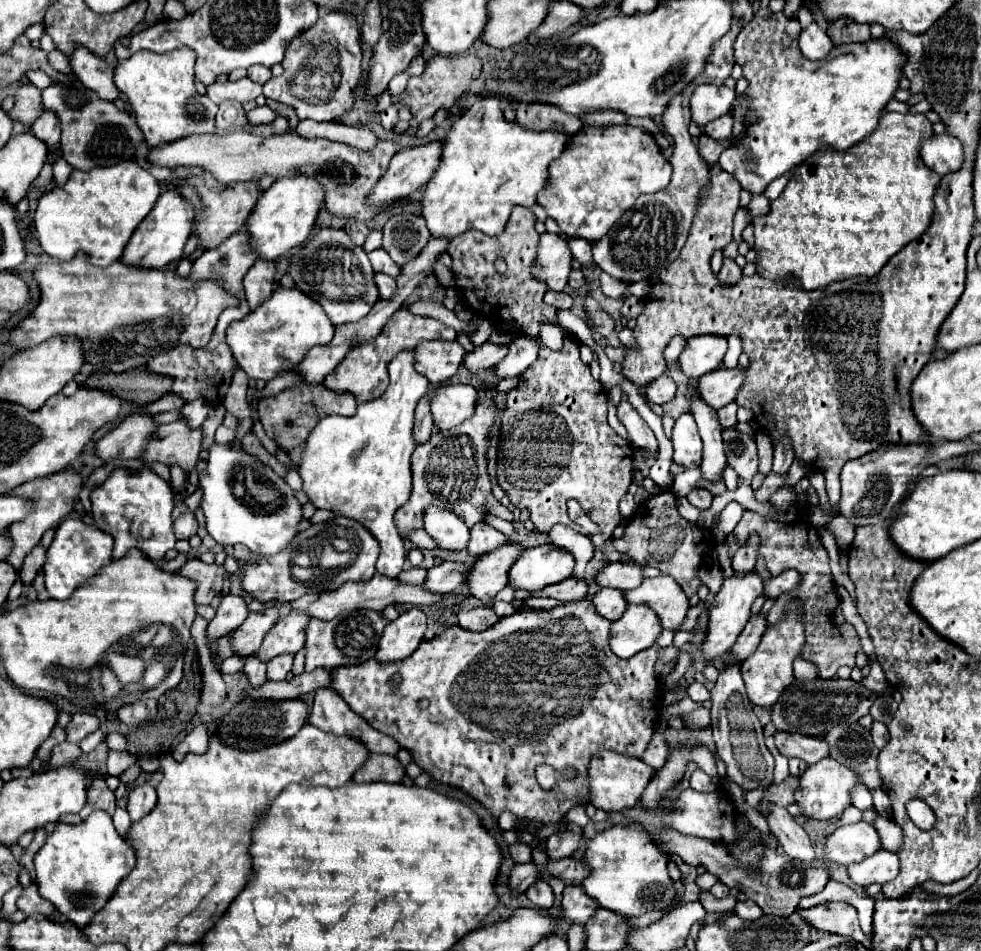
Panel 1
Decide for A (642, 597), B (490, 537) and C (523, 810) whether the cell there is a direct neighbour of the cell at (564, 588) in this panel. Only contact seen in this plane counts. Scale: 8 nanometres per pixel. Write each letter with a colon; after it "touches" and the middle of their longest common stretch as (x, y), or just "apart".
A: apart
B: apart
C: touches (575, 600)

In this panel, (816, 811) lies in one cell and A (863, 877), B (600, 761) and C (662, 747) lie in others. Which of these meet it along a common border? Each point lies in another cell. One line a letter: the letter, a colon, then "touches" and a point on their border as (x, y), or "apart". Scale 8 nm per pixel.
A: apart
B: apart
C: apart

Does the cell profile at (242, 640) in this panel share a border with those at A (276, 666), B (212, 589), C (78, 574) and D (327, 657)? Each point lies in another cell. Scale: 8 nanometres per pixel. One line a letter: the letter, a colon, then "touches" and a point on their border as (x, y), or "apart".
A: apart
B: apart
C: apart
D: apart

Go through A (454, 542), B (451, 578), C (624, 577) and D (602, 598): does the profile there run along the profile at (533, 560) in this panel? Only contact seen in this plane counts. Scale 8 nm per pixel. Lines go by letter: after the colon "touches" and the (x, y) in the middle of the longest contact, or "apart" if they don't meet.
A: apart
B: apart
C: apart
D: apart

